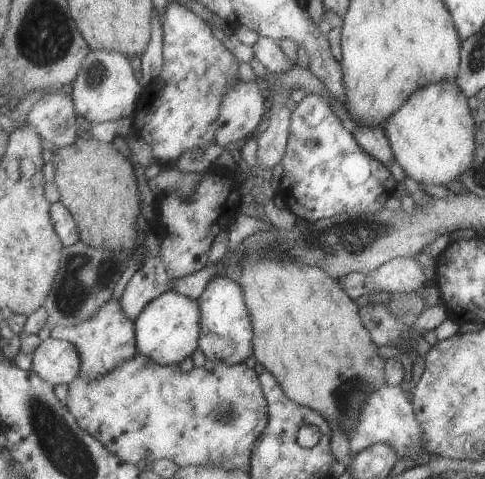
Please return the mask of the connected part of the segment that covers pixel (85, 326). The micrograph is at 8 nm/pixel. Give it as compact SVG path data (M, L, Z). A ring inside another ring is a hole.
M111 298L90 319L80 321L76 327L52 327L49 337L57 340L66 340L76 347L78 359L80 359L79 376L88 379L88 381L98 379L105 373L110 373L116 365L120 365L122 361L132 359L137 352L133 321L130 321L122 313L118 300Z

